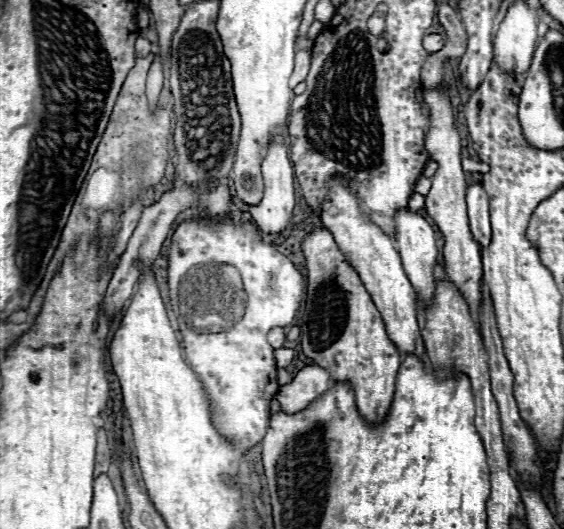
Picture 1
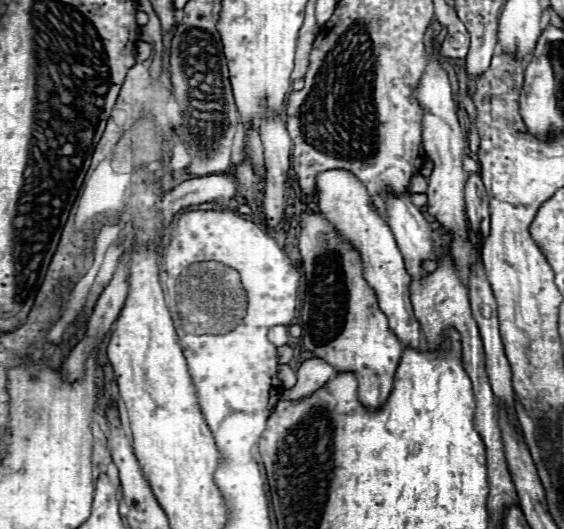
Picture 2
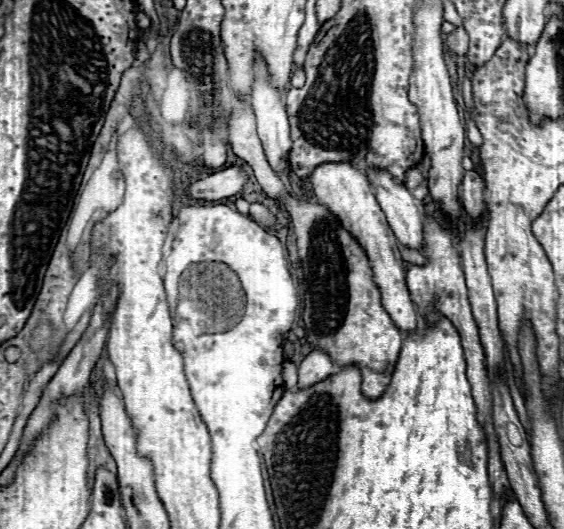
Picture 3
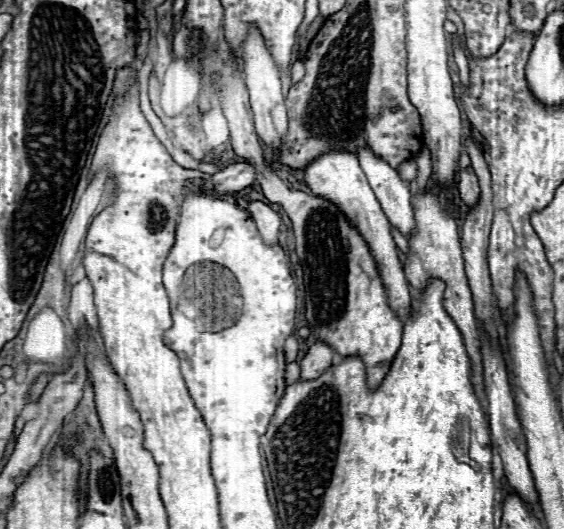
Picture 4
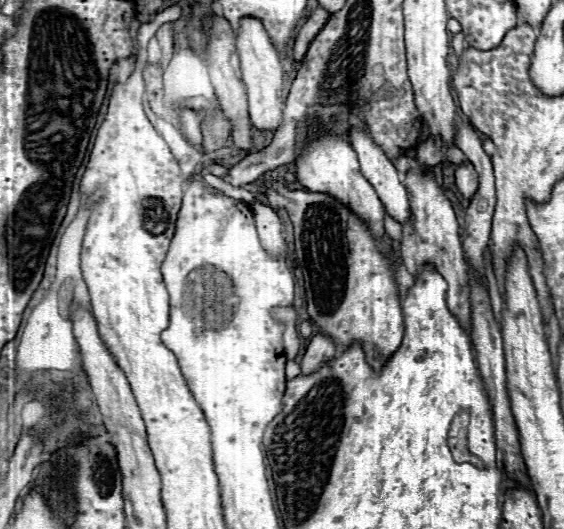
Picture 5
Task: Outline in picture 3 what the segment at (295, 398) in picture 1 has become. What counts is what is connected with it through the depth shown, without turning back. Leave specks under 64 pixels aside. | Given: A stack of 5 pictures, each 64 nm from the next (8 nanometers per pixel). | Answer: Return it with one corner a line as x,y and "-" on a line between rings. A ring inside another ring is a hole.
312,350
298,366
298,388
308,388
334,372
336,368
332,358
322,350

